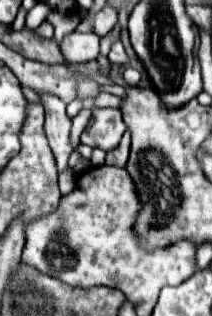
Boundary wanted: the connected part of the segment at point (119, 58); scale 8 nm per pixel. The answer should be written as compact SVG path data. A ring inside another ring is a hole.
M117 40L117 42L111 46L111 52L109 52L109 54L111 54L111 62L115 62L115 64L119 64L119 66L129 64L129 56L125 54L121 40Z

